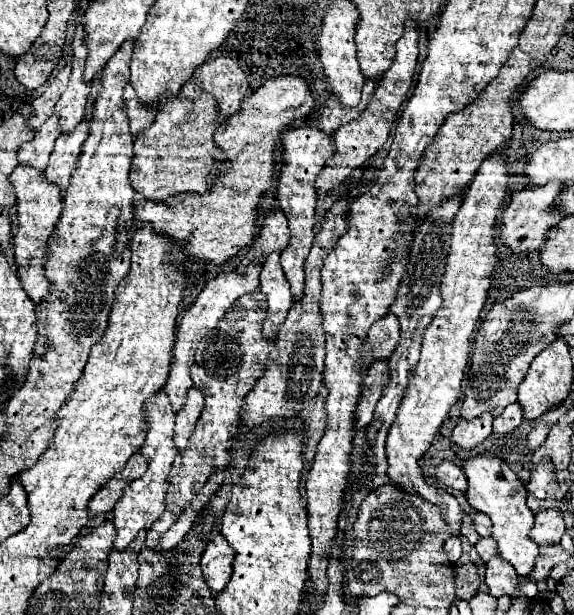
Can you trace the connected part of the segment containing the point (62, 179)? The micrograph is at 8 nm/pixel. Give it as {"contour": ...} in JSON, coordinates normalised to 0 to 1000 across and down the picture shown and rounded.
{"contour":[[[141,198],[124,215],[106,218],[96,231],[85,267],[78,273],[78,286],[85,289],[85,296],[103,302],[106,312],[117,309],[120,289],[124,289],[127,276],[134,273],[134,257],[141,250],[141,237],[145,237],[152,218],[155,218],[155,198]]]}

